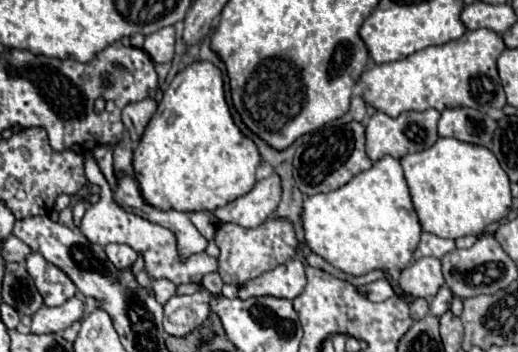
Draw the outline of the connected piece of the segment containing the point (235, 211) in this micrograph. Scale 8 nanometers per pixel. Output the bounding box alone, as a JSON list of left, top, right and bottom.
[214,173,280,227]

